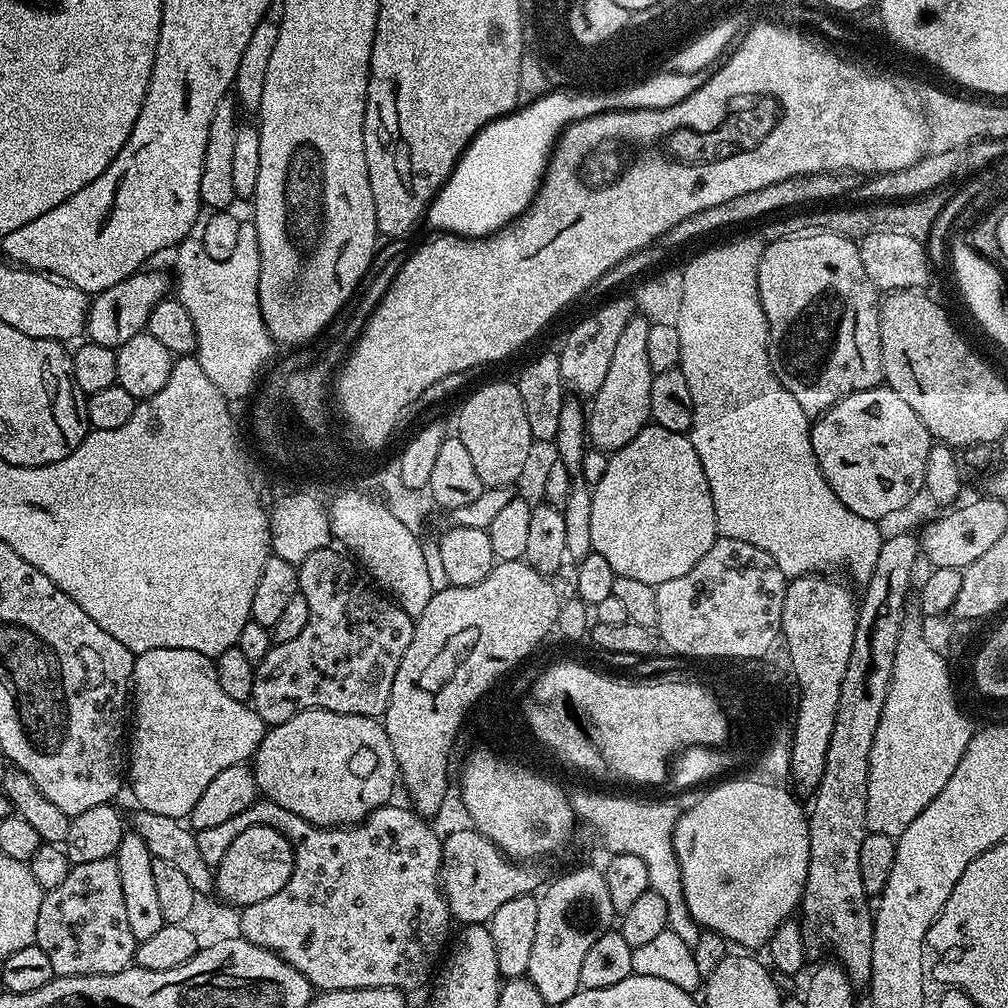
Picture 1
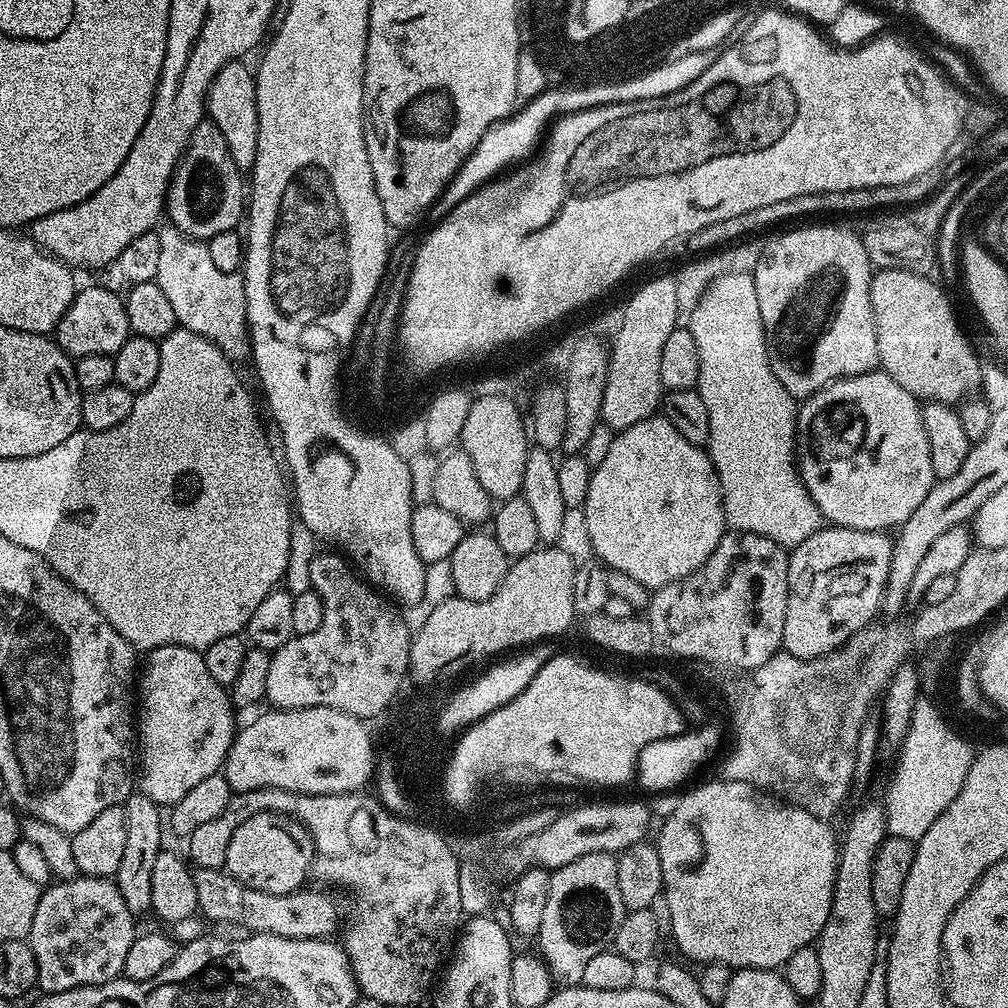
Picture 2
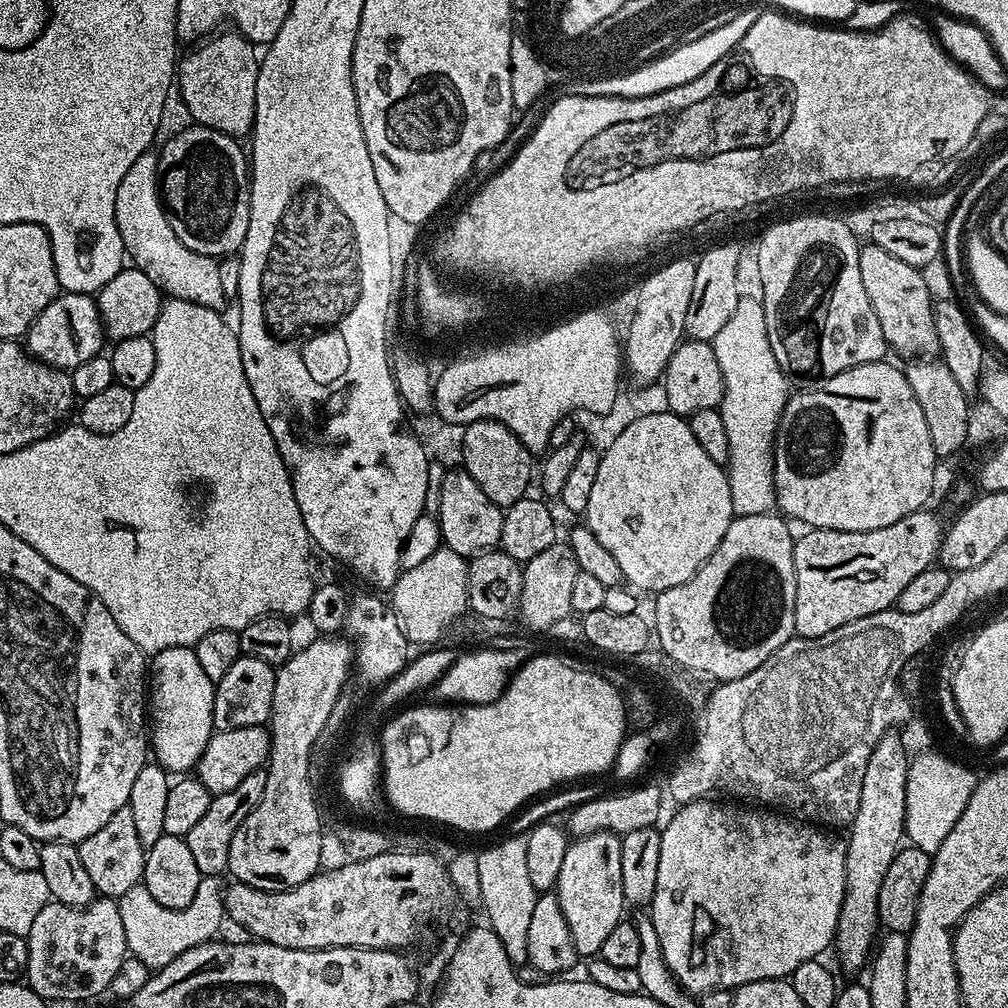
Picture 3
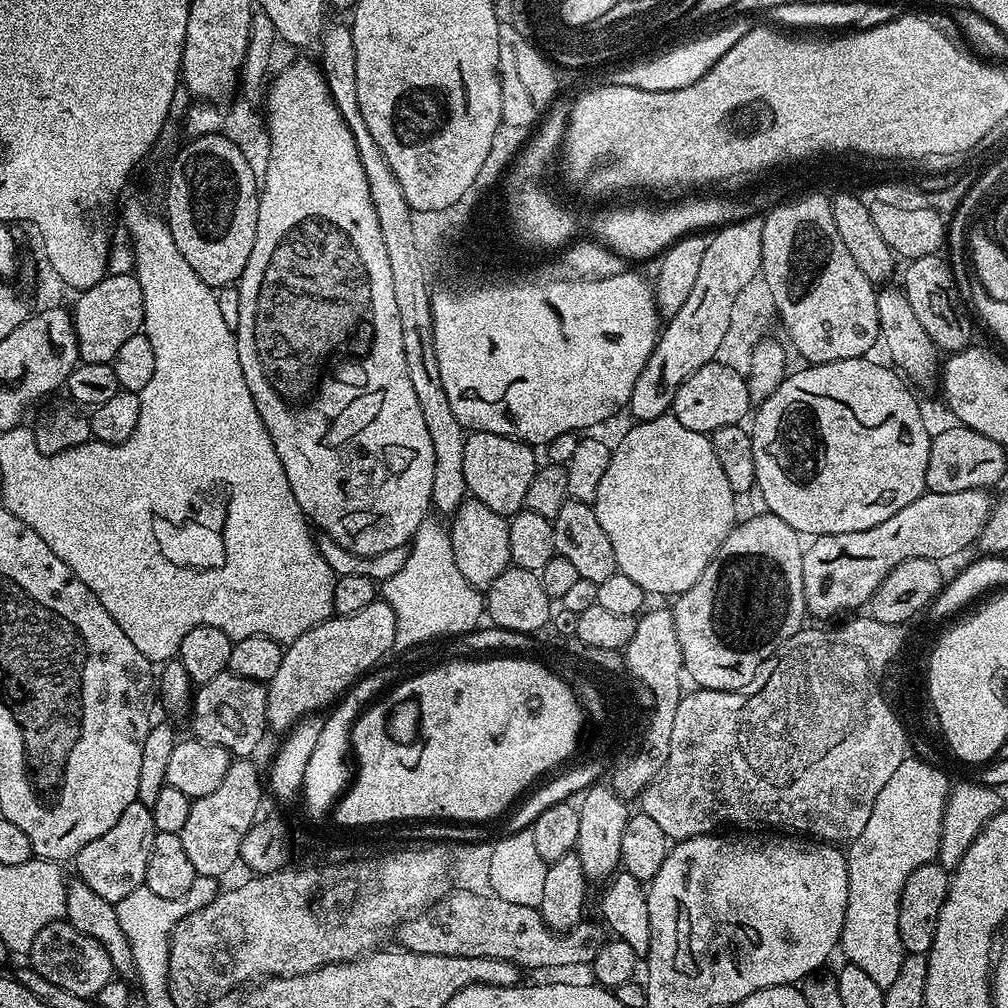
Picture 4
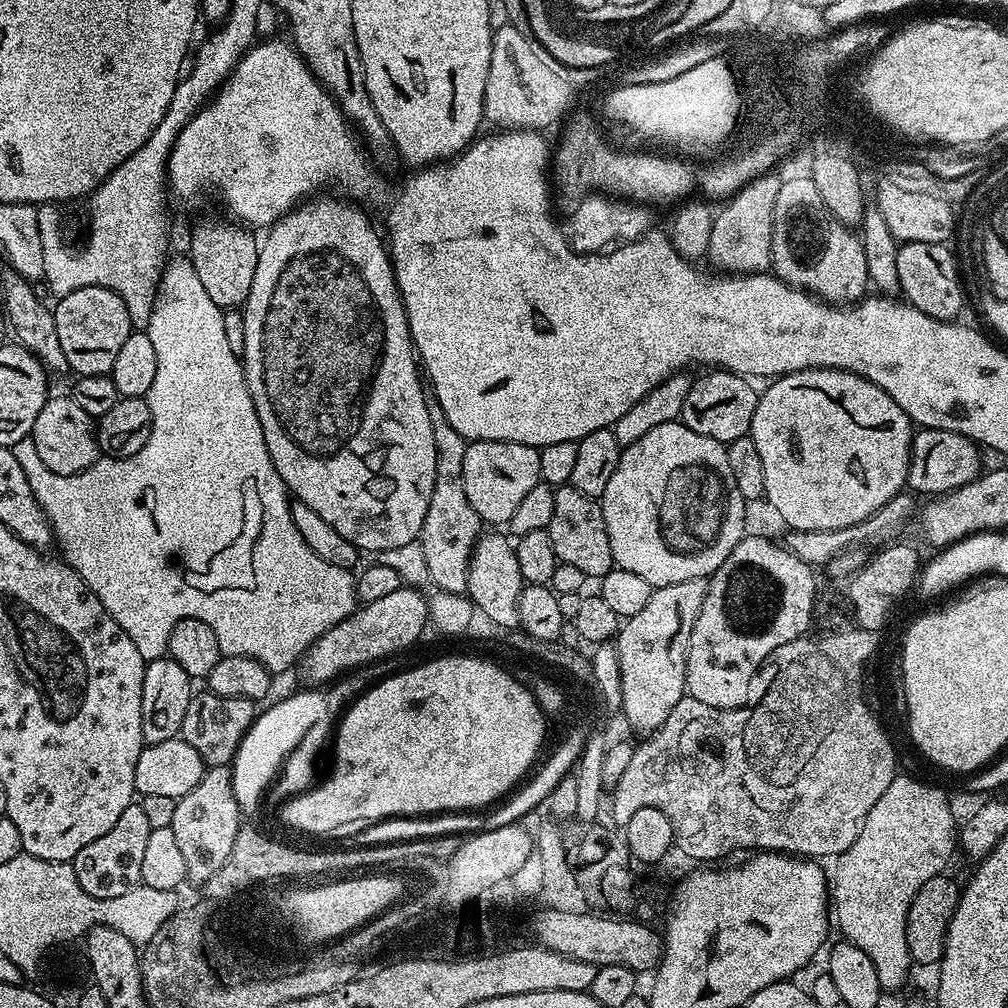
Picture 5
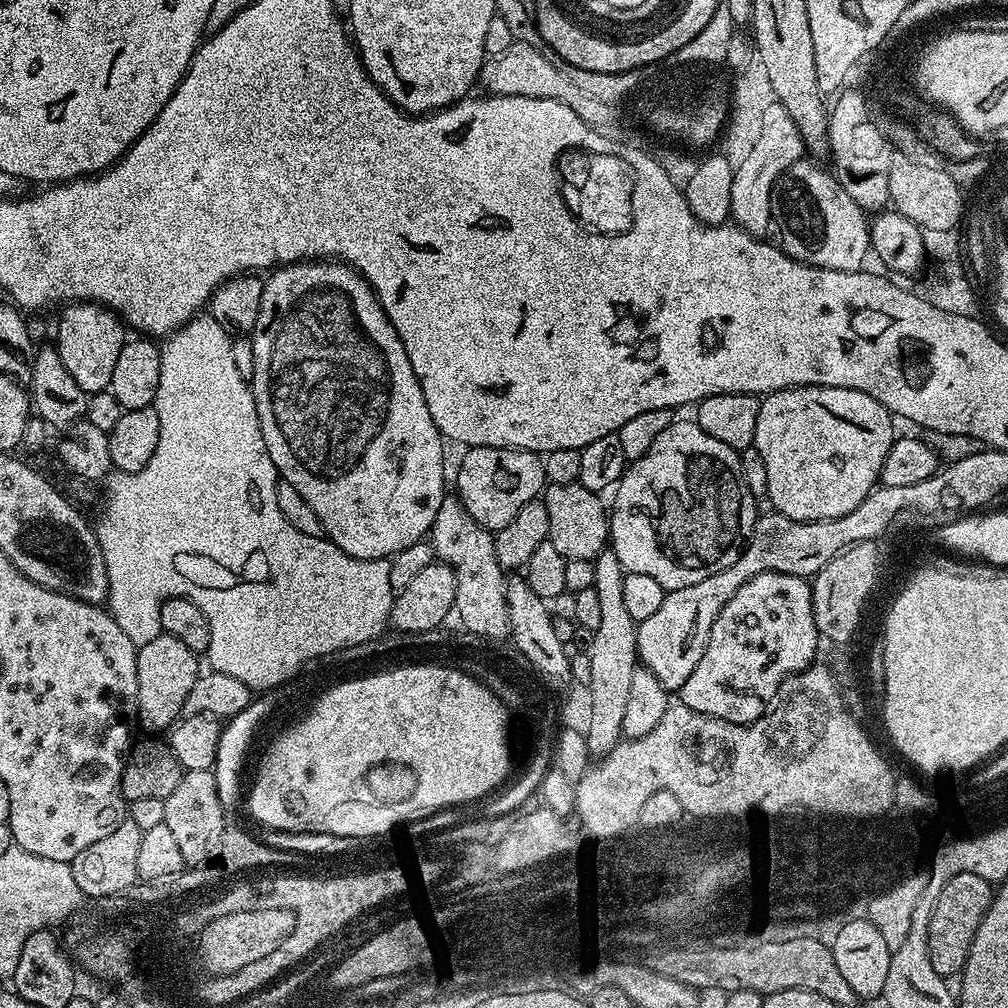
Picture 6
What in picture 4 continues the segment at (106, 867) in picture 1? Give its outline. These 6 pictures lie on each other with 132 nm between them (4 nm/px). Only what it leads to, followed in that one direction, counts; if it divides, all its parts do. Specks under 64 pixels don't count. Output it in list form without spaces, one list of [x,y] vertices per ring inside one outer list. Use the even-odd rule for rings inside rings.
[[[67,919],[50,922],[50,926],[42,926],[38,930],[38,938],[26,953],[27,963],[46,982],[54,982],[54,986],[62,986],[62,990],[70,990],[70,994],[78,994],[89,998],[96,997],[106,986],[106,982],[114,979],[110,954],[102,945],[90,938],[90,934],[82,934],[82,930],[74,930]]]

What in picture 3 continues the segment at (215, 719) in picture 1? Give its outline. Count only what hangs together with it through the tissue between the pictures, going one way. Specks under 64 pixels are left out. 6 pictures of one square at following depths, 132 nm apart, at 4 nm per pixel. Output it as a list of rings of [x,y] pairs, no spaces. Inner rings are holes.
[[[195,647],[167,648],[150,660],[150,752],[169,774],[188,774],[199,764],[216,728],[216,685],[206,678]]]

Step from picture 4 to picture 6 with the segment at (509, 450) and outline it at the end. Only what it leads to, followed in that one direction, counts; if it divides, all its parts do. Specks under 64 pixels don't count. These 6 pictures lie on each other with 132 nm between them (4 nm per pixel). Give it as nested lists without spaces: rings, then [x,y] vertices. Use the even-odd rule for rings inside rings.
[[[482,446],[468,448],[465,453],[456,472],[454,492],[466,506],[470,518],[483,528],[498,530],[506,526],[526,502],[537,499],[546,487],[544,462],[535,452],[528,452],[525,448]]]

